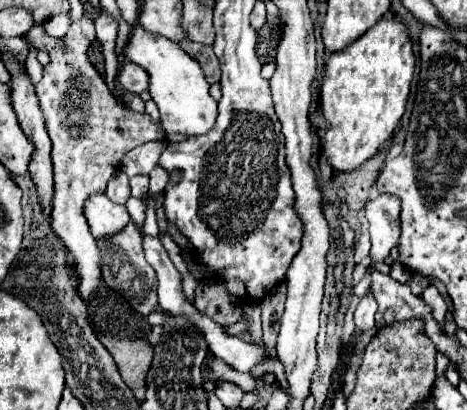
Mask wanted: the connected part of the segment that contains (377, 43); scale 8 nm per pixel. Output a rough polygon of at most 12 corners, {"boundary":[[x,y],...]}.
{"boundary":[[381,18],[331,54],[323,154],[363,166],[397,128],[415,70],[407,28]]}

